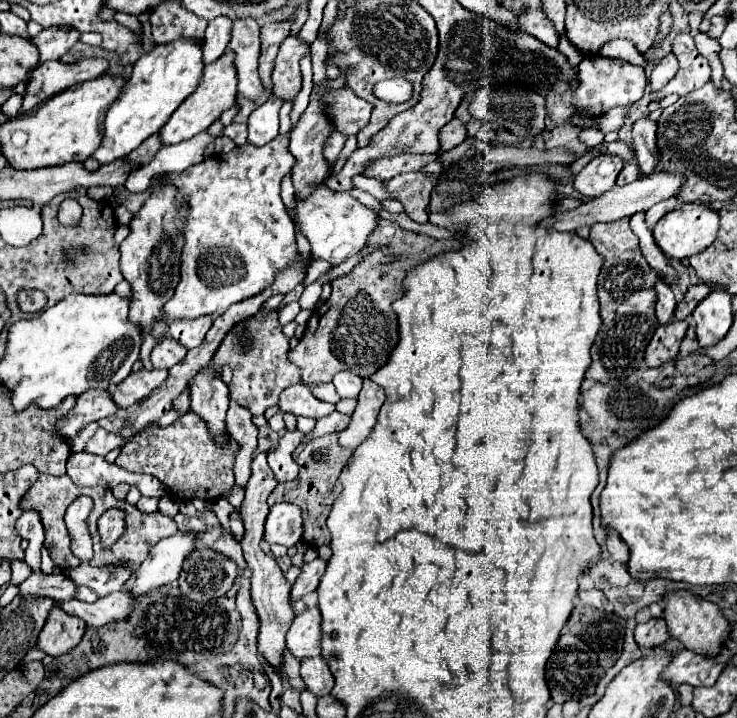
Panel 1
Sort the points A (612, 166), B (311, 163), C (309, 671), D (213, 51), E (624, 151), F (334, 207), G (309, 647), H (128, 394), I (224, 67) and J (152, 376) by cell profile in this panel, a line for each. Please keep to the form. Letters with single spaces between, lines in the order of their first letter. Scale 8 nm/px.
A
B
C
D
E
F
G
H J
I

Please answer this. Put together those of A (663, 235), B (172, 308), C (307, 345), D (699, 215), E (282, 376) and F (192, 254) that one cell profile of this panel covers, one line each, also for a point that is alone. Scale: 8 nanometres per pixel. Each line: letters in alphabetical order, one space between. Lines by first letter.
A D
B F
C
E

